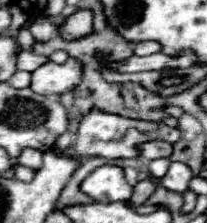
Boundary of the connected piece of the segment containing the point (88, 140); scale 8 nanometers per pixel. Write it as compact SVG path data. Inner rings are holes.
M88 114L88 118L80 122L80 130L76 132L76 142L70 156L74 160L84 160L92 156L101 156L107 160L134 158L140 154L140 146L148 140L164 140L174 144L180 140L180 130L156 122L116 118L116 114Z

